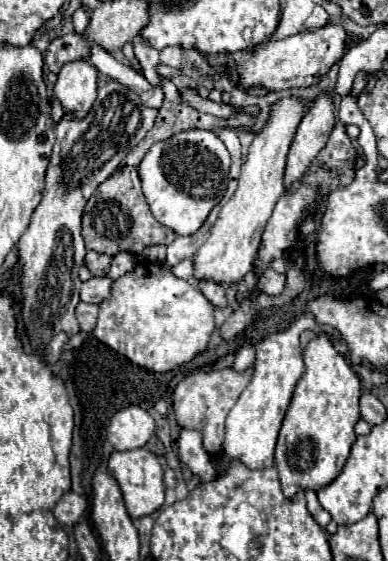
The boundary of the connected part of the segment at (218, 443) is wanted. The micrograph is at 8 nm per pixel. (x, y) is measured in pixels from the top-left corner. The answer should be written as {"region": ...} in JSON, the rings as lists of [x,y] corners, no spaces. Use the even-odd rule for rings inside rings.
{"region":[[[253,364],[243,372],[237,372],[231,366],[227,366],[223,370],[189,374],[175,386],[173,410],[175,410],[177,424],[181,428],[201,432],[203,434],[203,448],[207,450],[207,454],[219,454],[221,452],[223,434],[225,434],[225,418],[227,418],[229,410],[235,406],[239,394],[245,390],[247,382],[251,380],[251,374],[253,374]]]}

